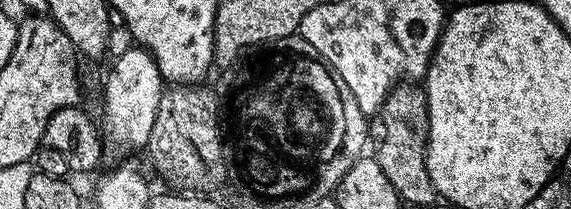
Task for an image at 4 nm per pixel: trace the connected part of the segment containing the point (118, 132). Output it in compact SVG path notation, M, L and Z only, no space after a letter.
M139 46L128 49L112 65L108 81L104 84L106 116L104 124L102 120L102 128L107 143L116 148L147 149L150 130L154 130L154 118L158 115L158 102L166 90L166 81L160 76L154 58Z

